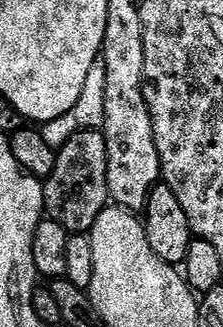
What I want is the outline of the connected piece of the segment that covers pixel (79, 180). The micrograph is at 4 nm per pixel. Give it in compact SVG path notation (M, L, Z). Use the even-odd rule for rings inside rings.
M101 131L78 132L69 138L64 146L57 149L58 157L52 174L42 186L42 193L46 199L45 215L51 220L60 222L64 230L71 234L89 233L90 227L100 218L100 214L111 203L108 190L108 146L106 137Z

